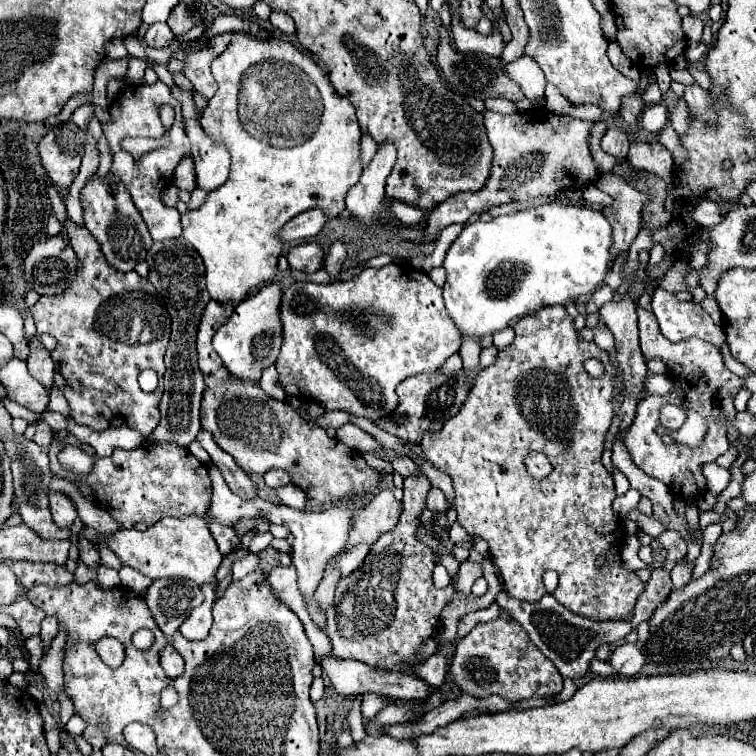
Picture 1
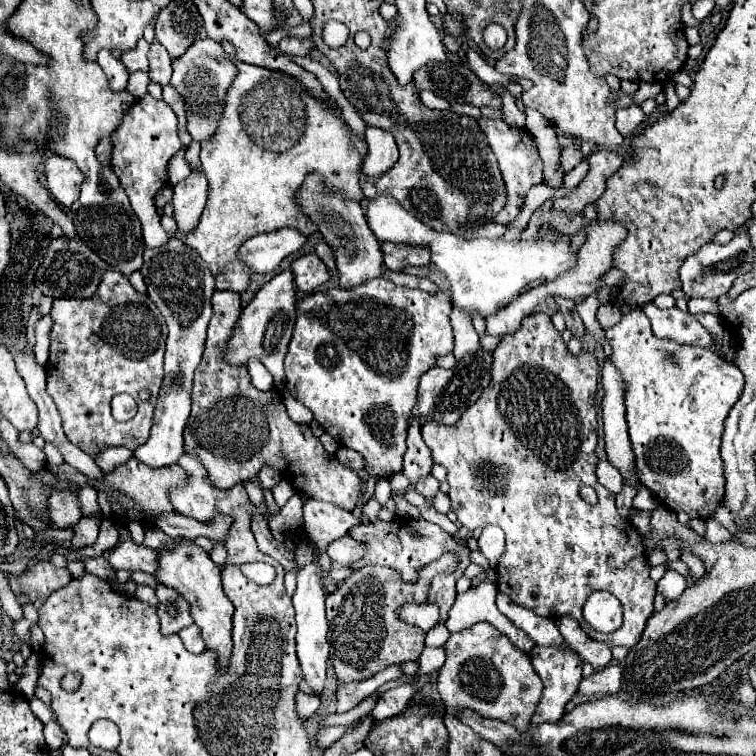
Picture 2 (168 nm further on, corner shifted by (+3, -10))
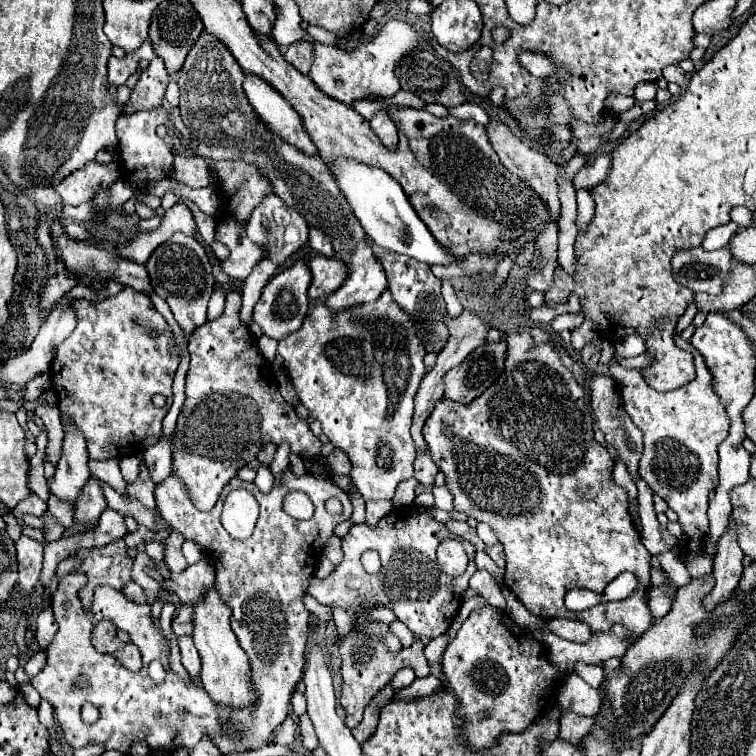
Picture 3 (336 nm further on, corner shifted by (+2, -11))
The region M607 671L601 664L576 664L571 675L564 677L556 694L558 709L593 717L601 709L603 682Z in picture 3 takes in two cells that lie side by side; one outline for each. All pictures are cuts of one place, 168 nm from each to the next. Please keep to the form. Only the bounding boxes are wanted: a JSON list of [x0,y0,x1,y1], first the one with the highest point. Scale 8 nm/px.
[[573,664,607,688],[555,673,603,718]]

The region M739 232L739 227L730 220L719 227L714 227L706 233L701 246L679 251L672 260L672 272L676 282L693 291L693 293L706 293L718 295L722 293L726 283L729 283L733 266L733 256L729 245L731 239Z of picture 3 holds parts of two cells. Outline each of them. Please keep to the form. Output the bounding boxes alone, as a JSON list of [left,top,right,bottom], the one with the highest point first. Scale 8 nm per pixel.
[[701,220,739,251],[672,246,733,295]]

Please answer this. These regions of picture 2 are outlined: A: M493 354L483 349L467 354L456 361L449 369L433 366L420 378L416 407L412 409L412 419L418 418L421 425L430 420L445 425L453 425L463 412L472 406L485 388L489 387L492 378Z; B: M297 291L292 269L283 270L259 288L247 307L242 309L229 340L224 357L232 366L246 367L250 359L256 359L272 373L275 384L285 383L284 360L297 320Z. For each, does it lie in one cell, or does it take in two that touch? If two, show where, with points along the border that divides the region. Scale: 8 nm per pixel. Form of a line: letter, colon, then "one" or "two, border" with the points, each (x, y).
A: one
B: one

